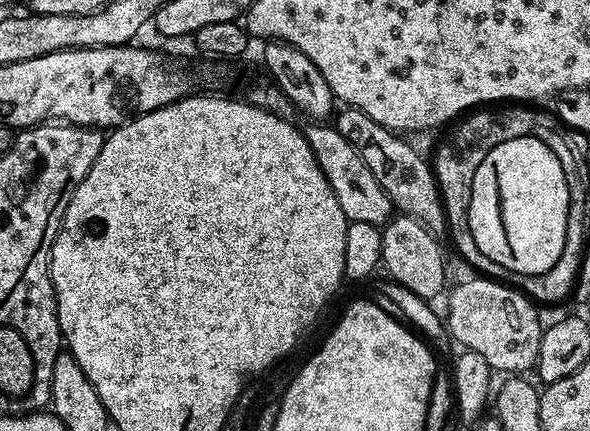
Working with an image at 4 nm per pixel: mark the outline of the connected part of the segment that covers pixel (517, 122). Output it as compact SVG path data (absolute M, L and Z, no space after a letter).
M521 104L510 105L505 112L505 121L493 110L477 110L466 115L455 130L453 141L451 141L445 151L439 151L434 160L433 171L436 177L436 184L440 190L443 200L443 209L446 215L459 215L464 217L464 223L469 223L469 202L472 201L472 182L477 167L484 161L486 154L510 139L531 136L540 133L541 130L553 130L558 128L558 119L550 112L531 110L529 106Z

